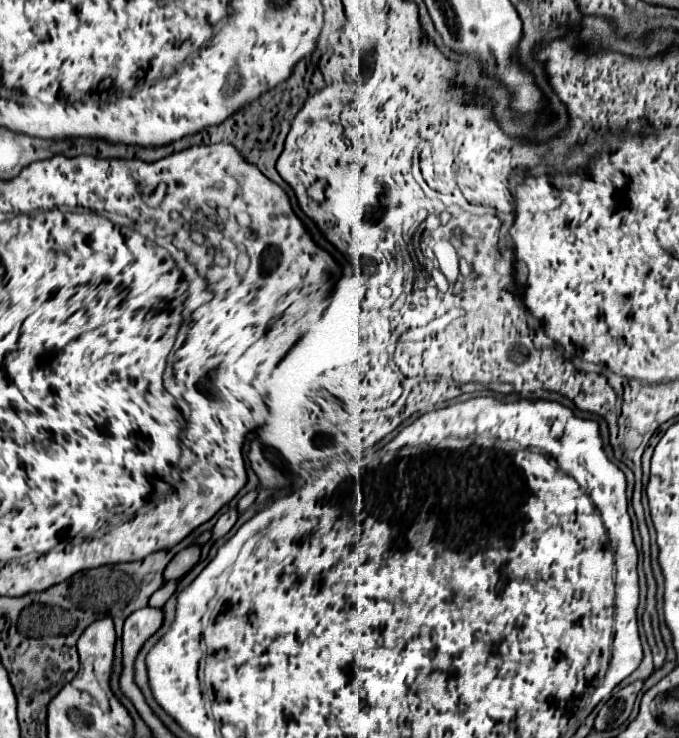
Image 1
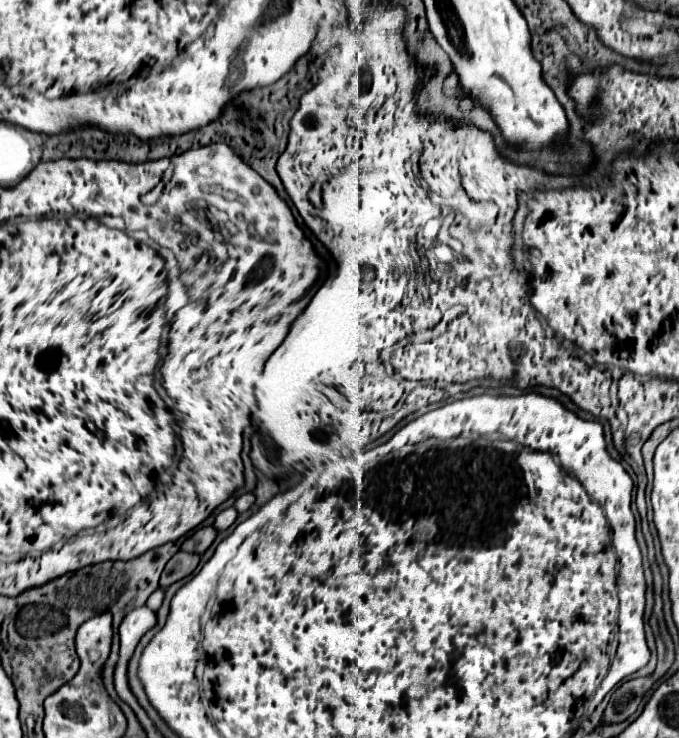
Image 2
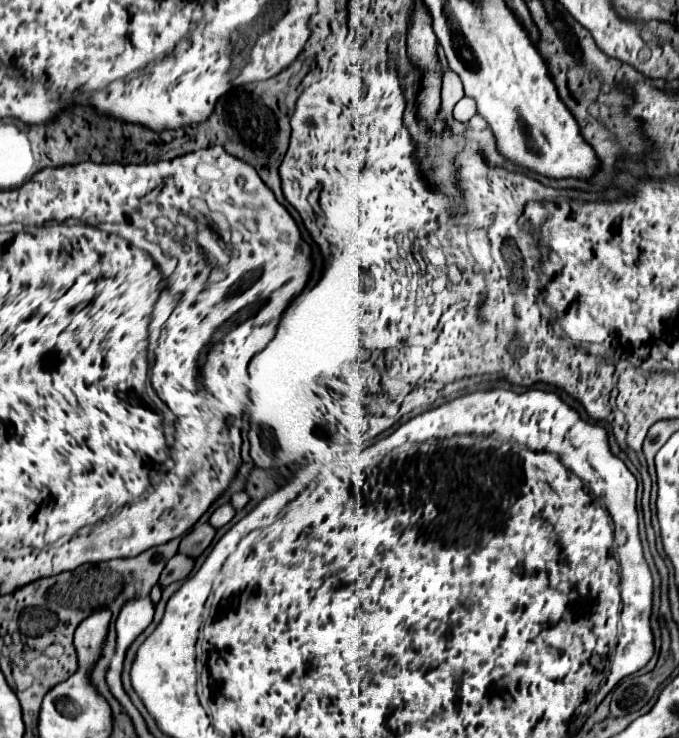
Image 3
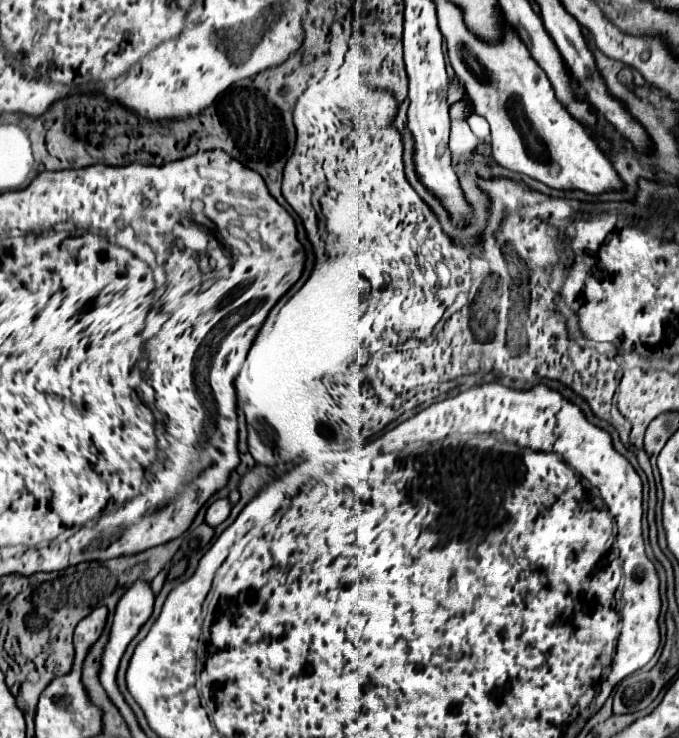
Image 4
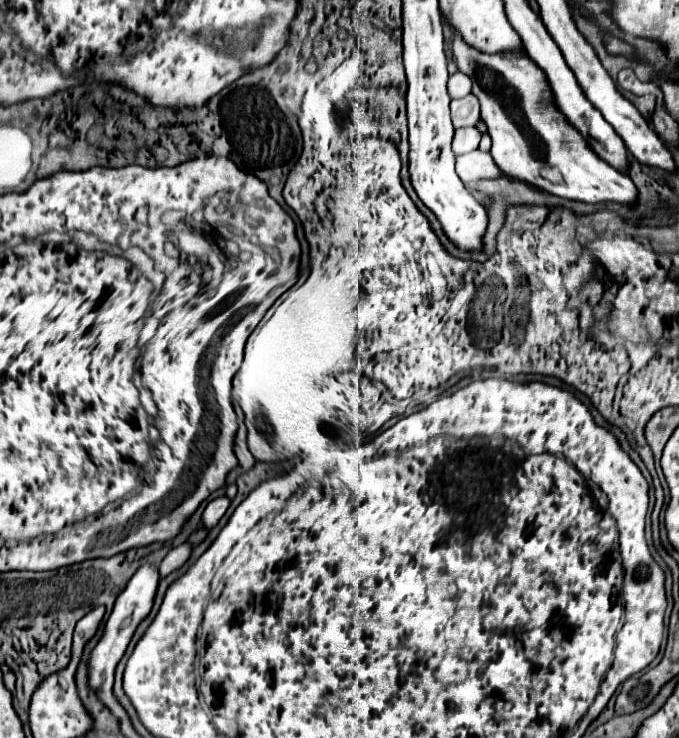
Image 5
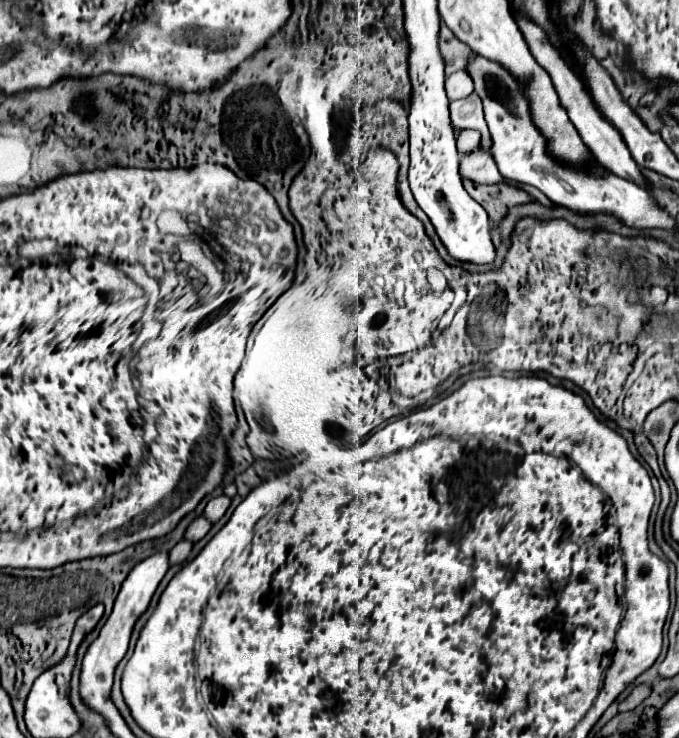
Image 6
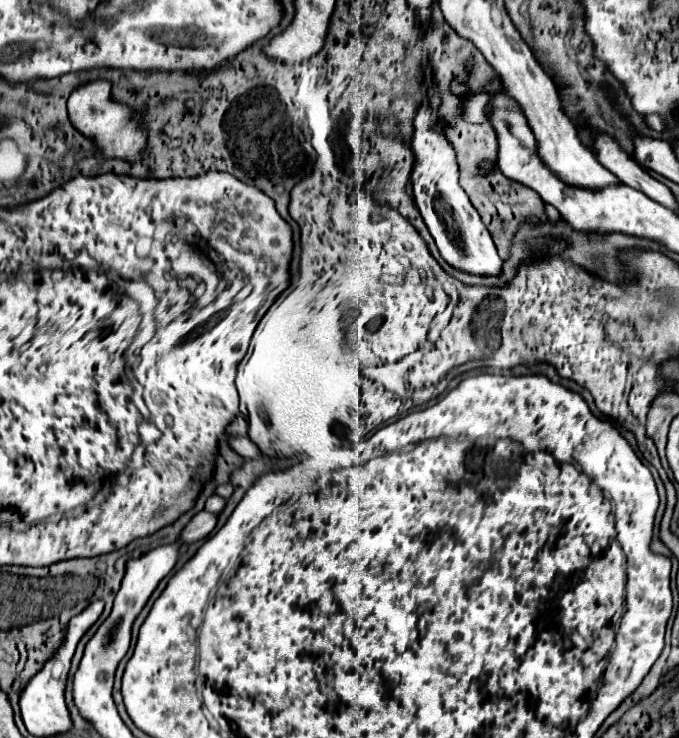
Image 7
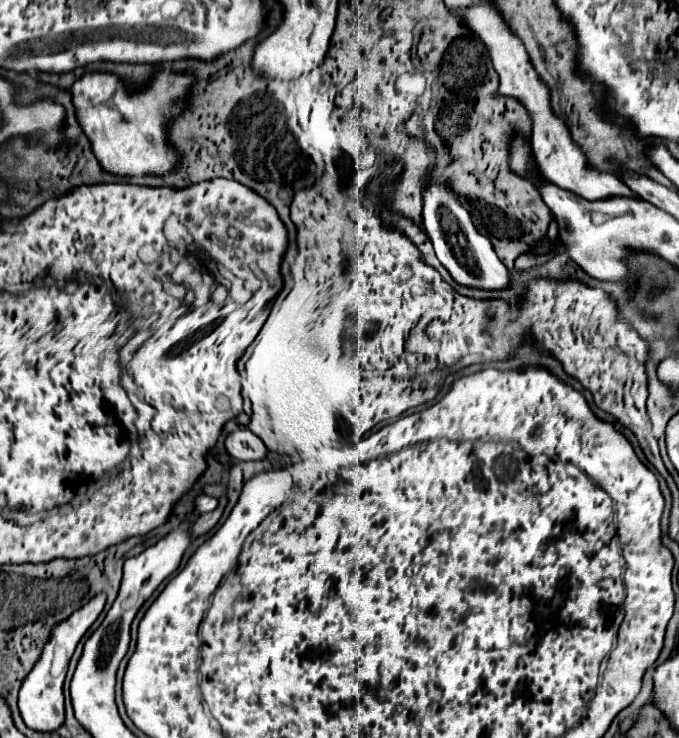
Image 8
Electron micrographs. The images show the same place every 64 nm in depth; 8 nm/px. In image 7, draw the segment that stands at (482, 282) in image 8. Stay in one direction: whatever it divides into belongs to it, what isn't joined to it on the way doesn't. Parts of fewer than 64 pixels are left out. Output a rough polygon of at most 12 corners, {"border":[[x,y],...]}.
{"border":[[438,92],[414,120],[416,206],[454,268],[498,278],[490,232],[434,130]]}

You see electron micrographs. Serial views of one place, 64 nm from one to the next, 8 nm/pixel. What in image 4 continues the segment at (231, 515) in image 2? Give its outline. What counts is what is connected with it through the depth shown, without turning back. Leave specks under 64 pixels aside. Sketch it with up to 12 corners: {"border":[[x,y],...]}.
{"border":[[228,498],[214,500],[206,510],[205,523],[216,528],[228,518]]}

